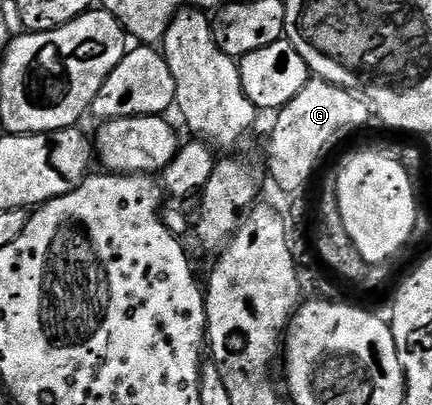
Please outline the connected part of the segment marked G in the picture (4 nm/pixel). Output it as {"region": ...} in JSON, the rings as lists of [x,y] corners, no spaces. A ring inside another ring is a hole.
{"region":[[[310,77],[308,84],[281,110],[276,111],[273,131],[269,134],[269,155],[264,165],[268,177],[273,178],[287,193],[296,195],[313,178],[321,157],[336,144],[340,138],[348,136],[352,130],[371,122],[371,107],[360,94],[345,90],[325,82],[321,78]]]}

